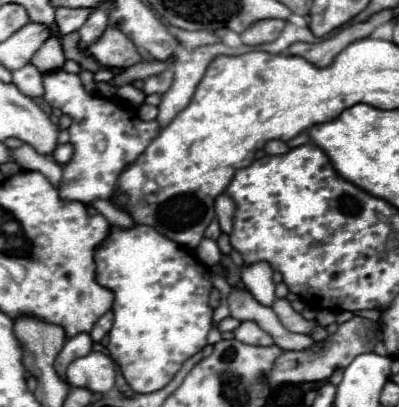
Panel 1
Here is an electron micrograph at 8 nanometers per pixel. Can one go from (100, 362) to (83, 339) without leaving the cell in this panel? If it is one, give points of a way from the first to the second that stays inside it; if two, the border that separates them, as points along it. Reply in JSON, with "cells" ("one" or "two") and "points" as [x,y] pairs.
{"cells":"two","points":[[65,380],[65,372],[68,368],[68,365],[70,365],[72,361],[75,361],[80,357],[85,357],[88,353],[91,353],[95,348]]}

